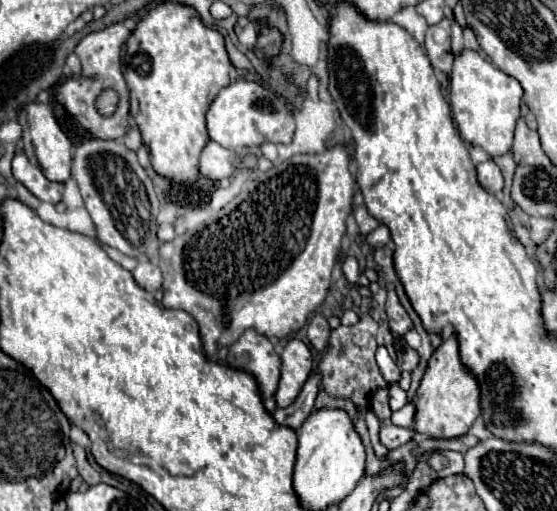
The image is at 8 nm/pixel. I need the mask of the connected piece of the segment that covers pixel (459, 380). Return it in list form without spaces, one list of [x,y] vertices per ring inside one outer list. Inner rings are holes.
[[[450,334],[434,350],[412,402],[416,404],[414,430],[428,432],[430,436],[436,438],[456,438],[466,434],[472,422],[480,416],[480,386],[476,378],[472,378],[468,370],[464,370],[464,364],[460,362],[456,334]]]

